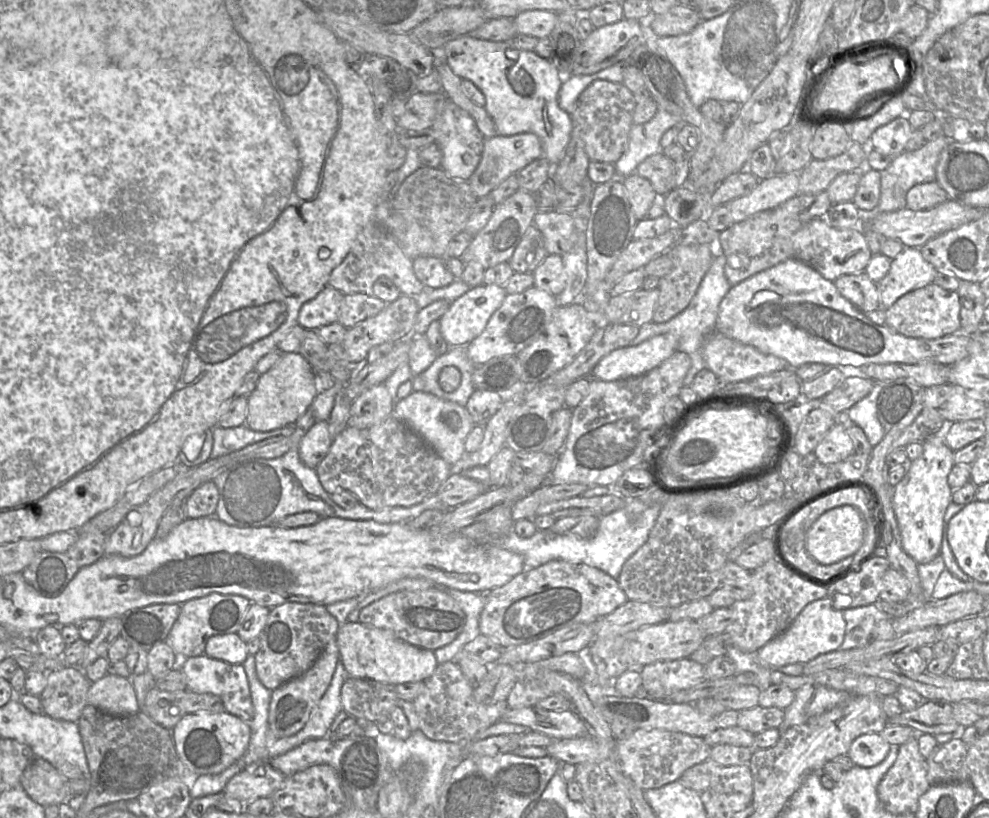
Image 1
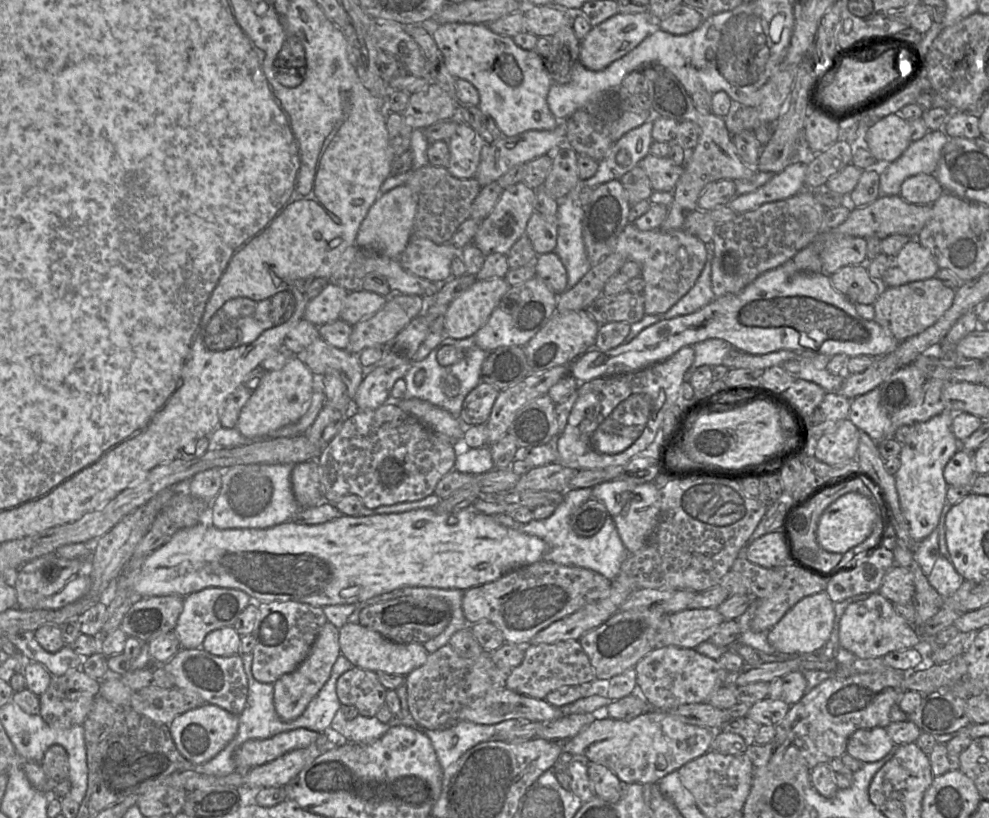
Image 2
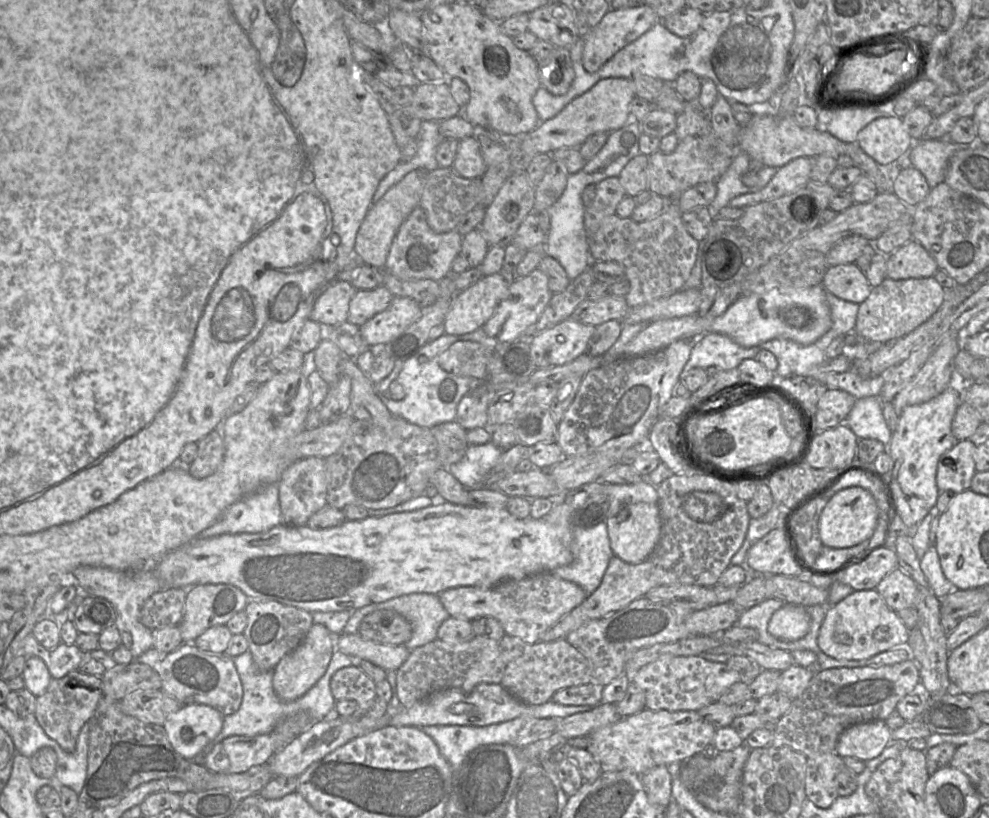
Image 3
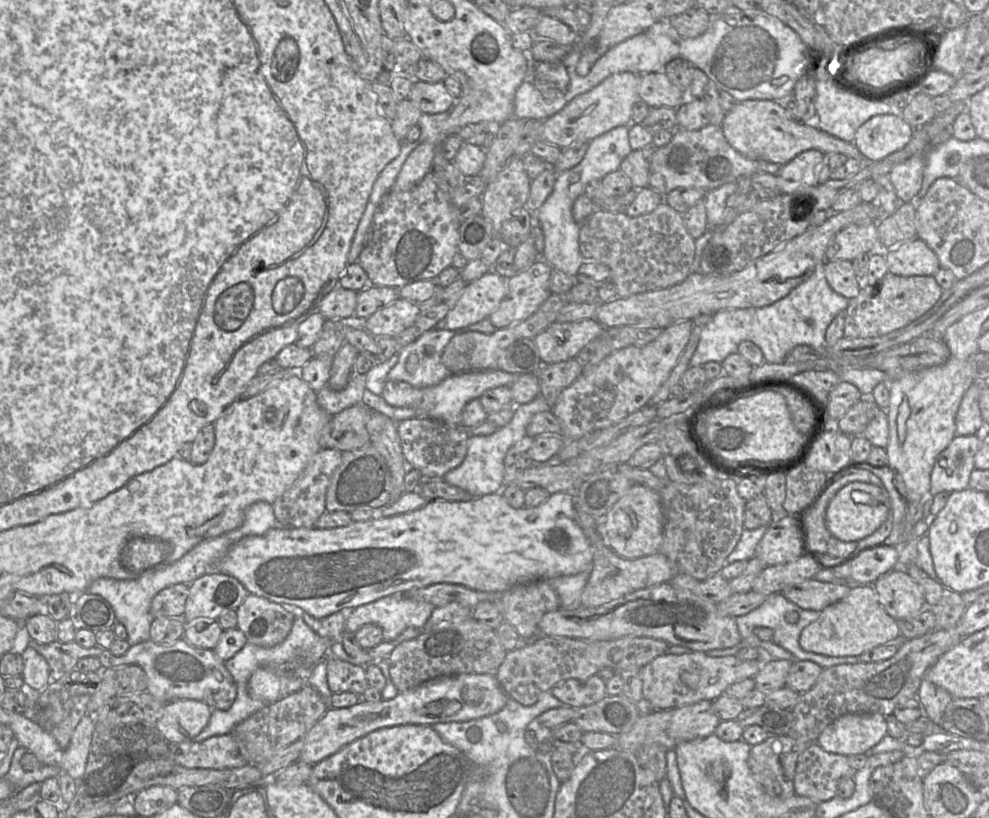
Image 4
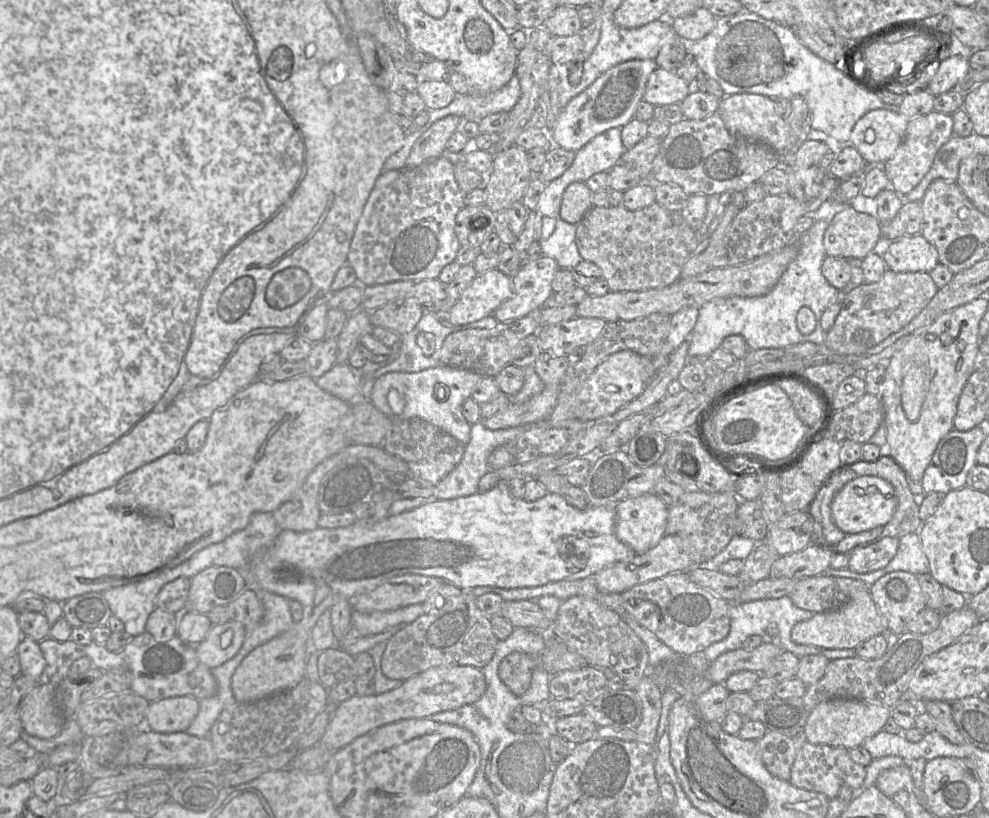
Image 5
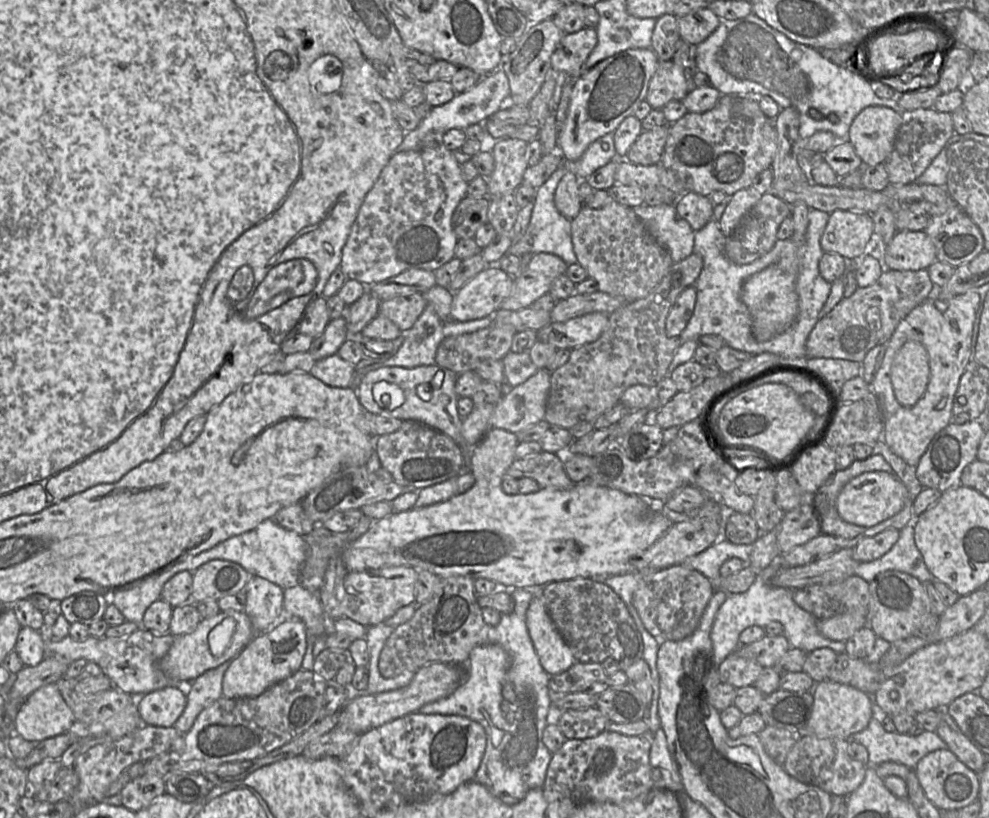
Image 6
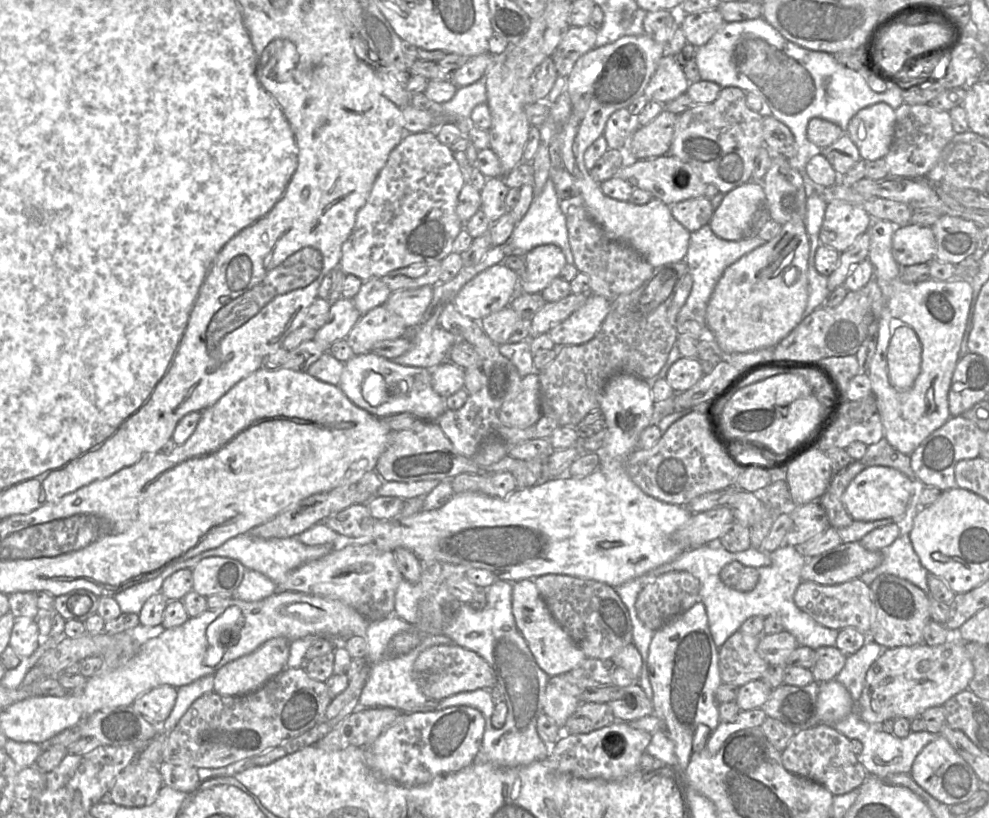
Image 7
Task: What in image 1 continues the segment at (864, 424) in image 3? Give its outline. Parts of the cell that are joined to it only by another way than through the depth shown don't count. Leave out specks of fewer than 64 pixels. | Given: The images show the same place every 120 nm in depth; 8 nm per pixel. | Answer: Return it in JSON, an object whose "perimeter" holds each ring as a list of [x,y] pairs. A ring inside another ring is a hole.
{"perimeter":[[[874,383],[870,393],[846,411],[846,419],[864,431],[872,447],[876,446],[885,435],[877,416],[877,399],[882,388],[882,383]]]}

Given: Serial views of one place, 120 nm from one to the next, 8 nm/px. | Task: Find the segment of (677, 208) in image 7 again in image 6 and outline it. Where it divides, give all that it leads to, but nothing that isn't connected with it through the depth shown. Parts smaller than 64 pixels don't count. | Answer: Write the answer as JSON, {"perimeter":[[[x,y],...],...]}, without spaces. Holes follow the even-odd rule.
{"perimeter":[[[684,192],[674,205],[679,216],[685,219],[694,231],[698,231],[713,219],[713,206],[708,196]]]}

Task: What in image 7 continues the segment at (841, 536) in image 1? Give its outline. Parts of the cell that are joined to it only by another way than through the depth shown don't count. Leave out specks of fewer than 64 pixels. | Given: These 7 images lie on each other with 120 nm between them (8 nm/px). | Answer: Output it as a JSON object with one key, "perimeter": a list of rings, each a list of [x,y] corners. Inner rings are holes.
{"perimeter":[[[886,466],[866,467],[858,473],[842,495],[843,505],[849,516],[856,521],[874,521],[900,518],[907,510],[918,480],[911,480],[897,469]]]}

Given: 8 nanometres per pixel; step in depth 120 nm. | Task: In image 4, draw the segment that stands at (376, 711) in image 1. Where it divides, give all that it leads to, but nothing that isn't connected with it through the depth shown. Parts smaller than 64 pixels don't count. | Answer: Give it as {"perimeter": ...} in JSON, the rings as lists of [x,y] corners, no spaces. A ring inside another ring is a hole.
{"perimeter":[[[326,657],[327,682],[332,693],[353,692],[360,696],[369,687],[365,666]]]}

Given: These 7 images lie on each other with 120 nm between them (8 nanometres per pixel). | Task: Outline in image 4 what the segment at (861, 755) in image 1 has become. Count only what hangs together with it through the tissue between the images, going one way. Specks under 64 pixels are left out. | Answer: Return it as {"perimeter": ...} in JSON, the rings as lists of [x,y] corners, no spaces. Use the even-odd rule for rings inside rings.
{"perimeter":[[[880,713],[846,714],[827,726],[817,744],[827,752],[851,756],[869,754],[887,735],[886,717]]]}

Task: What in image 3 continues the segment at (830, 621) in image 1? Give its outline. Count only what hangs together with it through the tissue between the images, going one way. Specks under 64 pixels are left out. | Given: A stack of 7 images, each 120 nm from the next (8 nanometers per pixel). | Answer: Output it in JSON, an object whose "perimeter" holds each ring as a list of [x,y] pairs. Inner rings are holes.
{"perimeter":[[[785,604],[770,618],[768,631],[781,640],[795,641],[809,632],[811,618],[802,605]]]}

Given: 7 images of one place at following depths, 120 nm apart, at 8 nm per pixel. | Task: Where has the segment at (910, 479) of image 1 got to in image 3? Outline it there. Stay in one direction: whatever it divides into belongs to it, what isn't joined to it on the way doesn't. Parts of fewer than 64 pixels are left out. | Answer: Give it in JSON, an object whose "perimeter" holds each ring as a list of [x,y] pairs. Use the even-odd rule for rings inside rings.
{"perimeter":[[[962,384],[952,385],[927,403],[903,409],[890,444],[886,446],[885,452],[893,460],[893,469],[888,476],[891,490],[898,515],[909,528],[909,533],[935,507],[939,495],[936,484],[938,462],[958,442],[952,434],[952,422],[961,403],[961,387]]]}

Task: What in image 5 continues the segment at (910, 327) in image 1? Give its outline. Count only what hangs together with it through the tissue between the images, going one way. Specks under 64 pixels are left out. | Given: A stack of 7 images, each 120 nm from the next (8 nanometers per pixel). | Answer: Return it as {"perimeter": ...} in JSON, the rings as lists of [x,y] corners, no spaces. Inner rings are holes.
{"perimeter":[[[886,270],[883,277],[875,283],[863,283],[855,288],[845,289],[847,296],[832,328],[825,334],[825,346],[838,355],[860,355],[880,344],[890,335],[900,331],[917,317],[938,292],[929,273],[894,272]]]}

